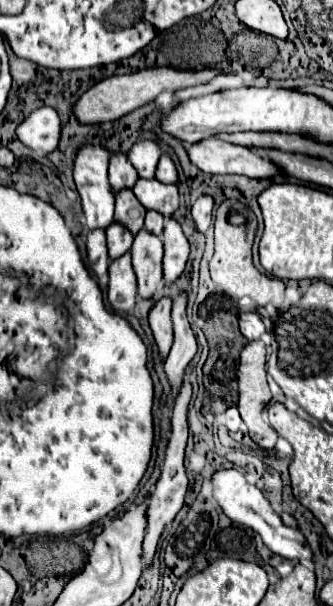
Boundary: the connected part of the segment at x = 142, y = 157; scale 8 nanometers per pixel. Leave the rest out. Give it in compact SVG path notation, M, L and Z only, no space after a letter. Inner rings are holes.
M153 140L137 142L127 152L127 160L133 164L133 168L137 170L139 178L147 178L147 180L155 176L155 168L157 168L159 156L161 156L161 150L159 150L157 142L153 142Z

